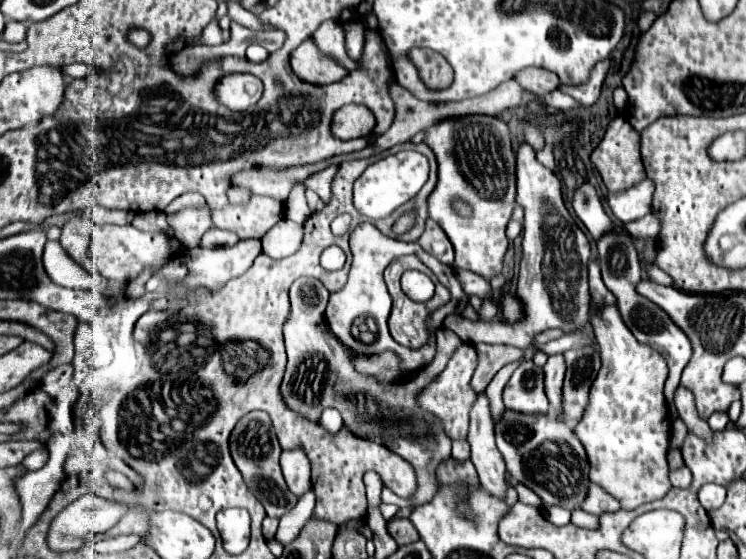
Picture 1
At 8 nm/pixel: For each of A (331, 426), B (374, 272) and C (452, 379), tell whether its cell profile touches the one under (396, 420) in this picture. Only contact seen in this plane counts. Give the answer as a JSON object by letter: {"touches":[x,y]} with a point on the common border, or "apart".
{"A":{"touches":[333,408]},"B":{"touches":[430,358]},"C":{"touches":[427,384]}}

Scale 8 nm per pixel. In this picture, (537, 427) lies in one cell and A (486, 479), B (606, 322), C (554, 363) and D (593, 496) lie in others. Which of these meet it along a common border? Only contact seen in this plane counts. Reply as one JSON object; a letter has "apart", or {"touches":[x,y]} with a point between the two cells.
{"A":{"touches":[499,451]},"B":{"touches":[584,451]},"C":{"touches":[556,415]},"D":{"touches":[585,495]}}

